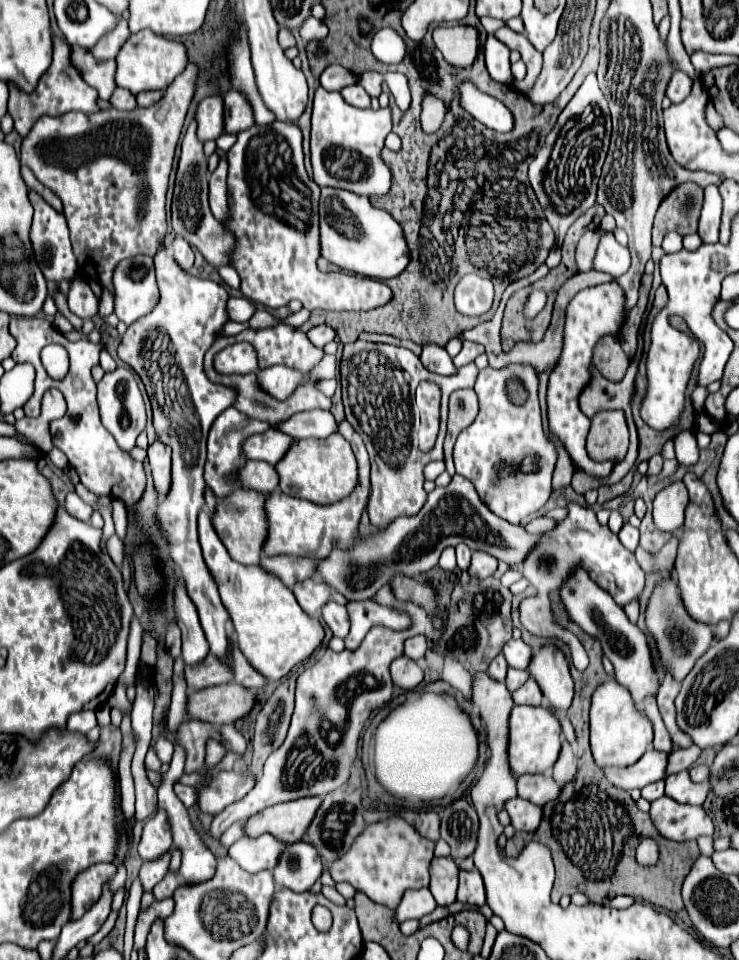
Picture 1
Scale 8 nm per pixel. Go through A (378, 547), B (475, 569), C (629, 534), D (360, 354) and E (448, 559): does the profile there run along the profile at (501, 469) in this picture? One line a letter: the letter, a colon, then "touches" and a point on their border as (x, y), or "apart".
A: touches (484, 502)
B: apart
C: apart
D: touches (475, 379)
E: apart

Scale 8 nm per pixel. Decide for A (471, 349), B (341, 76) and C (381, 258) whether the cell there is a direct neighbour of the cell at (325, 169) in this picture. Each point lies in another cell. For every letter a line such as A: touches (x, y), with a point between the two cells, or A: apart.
A: apart
B: touches (329, 90)
C: touches (347, 190)

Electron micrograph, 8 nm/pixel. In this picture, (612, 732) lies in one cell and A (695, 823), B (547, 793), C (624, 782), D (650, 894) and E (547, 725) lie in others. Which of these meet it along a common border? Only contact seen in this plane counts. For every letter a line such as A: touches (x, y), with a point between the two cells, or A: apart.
A: apart
B: apart
C: touches (627, 765)
D: touches (589, 726)
E: apart

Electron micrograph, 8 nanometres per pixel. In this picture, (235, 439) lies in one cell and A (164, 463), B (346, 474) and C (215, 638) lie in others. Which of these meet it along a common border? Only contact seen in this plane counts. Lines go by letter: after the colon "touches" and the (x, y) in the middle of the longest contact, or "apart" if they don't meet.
A: apart
B: apart
C: touches (206, 446)

